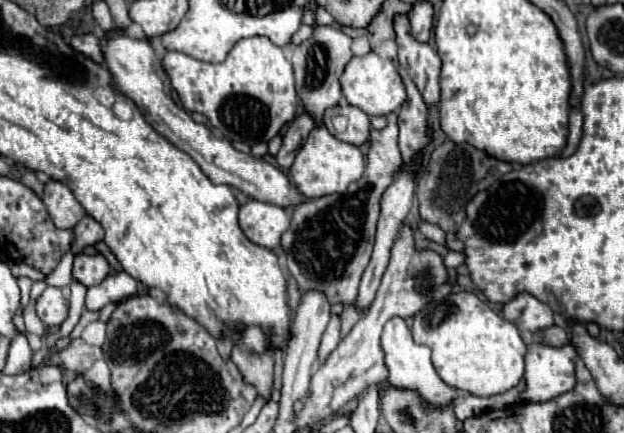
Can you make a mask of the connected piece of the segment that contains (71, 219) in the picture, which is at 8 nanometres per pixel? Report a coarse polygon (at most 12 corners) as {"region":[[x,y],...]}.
{"region":[[59,181],[45,185],[41,201],[59,229],[85,217],[73,191]]}

